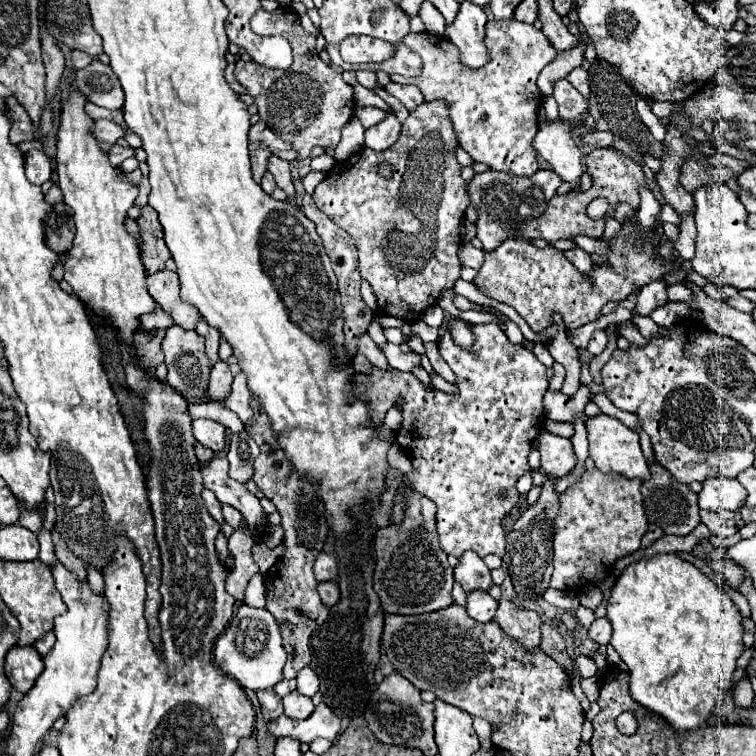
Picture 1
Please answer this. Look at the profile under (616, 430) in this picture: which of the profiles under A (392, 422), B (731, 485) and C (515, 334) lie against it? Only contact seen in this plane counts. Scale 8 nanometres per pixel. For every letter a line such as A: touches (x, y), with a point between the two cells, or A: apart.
A: apart
B: apart
C: apart

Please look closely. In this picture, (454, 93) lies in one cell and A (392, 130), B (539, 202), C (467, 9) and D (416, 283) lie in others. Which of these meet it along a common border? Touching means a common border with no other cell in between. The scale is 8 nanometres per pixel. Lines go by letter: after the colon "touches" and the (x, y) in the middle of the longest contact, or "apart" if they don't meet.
A: apart
B: touches (514, 173)
C: touches (460, 54)
D: touches (449, 115)

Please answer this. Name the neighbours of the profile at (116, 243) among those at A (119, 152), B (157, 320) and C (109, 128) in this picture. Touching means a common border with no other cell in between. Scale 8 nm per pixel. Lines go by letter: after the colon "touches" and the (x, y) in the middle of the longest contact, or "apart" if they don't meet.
A: touches (108, 159)
B: touches (144, 314)
C: touches (95, 135)

